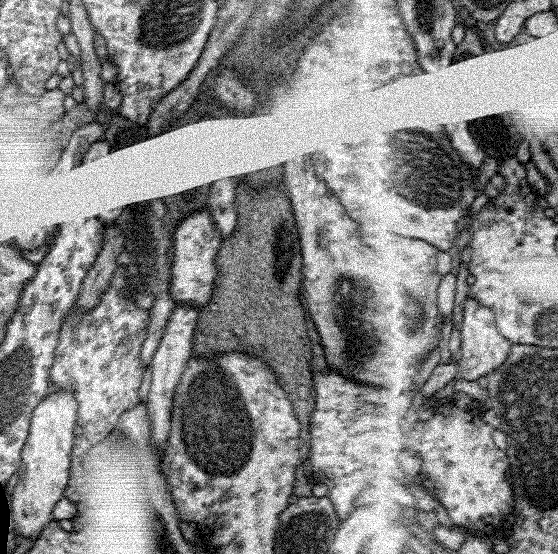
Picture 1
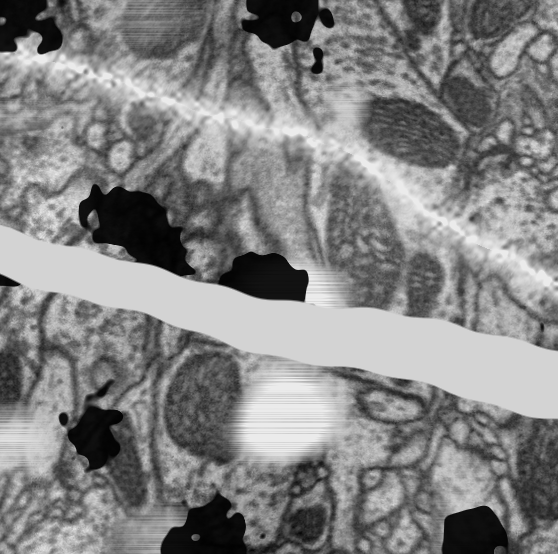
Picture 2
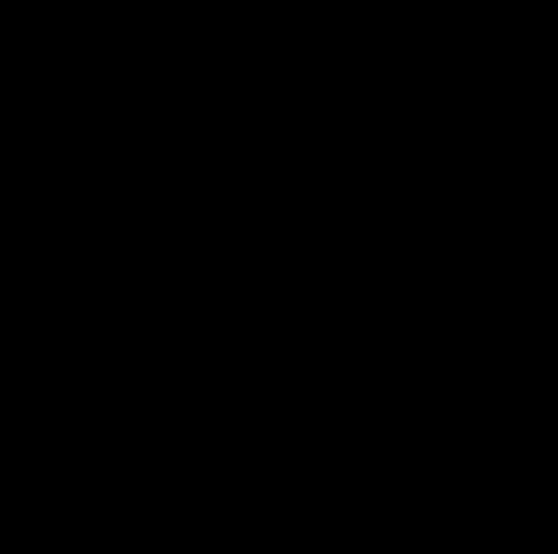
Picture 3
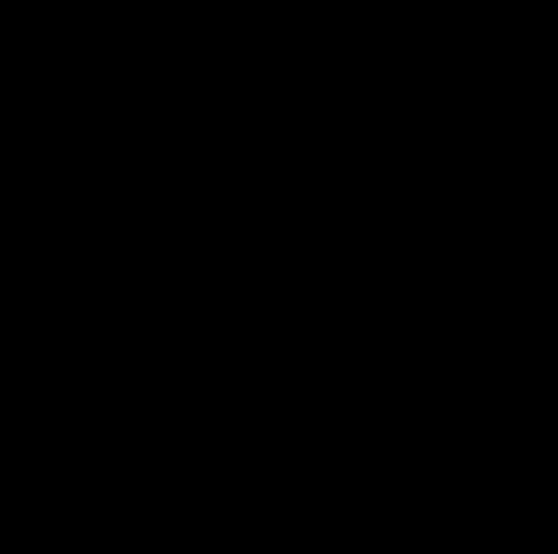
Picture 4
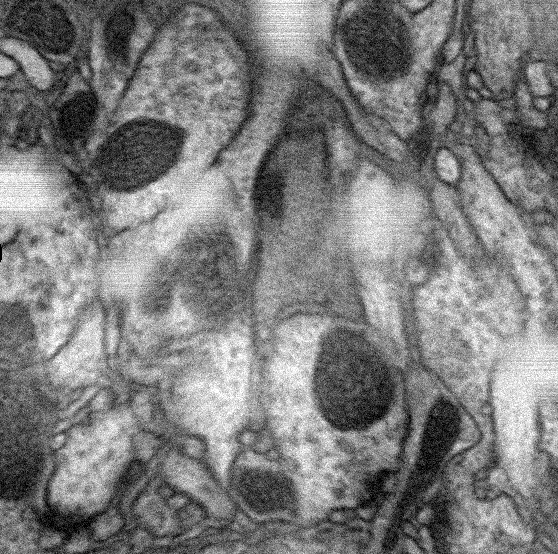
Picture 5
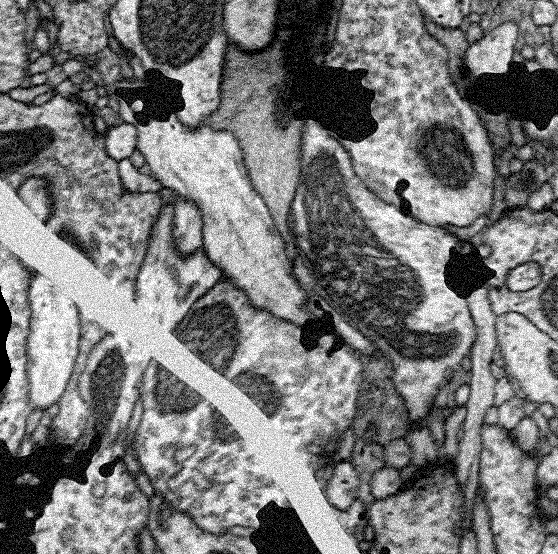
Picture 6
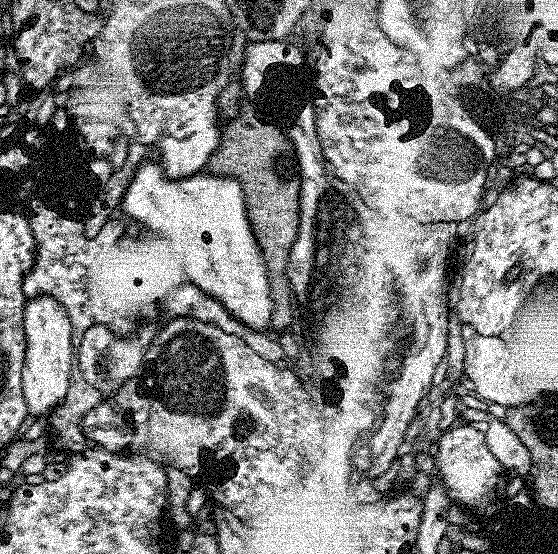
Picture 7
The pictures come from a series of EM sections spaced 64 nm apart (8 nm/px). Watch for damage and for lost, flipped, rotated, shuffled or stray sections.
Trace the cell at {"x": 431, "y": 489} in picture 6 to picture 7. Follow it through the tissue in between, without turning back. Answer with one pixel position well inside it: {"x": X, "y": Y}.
{"x": 389, "y": 529}

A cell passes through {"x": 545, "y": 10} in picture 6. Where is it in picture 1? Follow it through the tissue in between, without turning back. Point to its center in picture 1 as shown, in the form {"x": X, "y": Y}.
{"x": 545, "y": 25}

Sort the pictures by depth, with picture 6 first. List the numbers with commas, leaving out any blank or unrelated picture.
6, 7, 2, 5, 1

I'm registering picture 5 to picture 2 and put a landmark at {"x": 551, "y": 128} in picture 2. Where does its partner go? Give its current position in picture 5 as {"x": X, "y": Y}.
{"x": 0, "y": 143}

